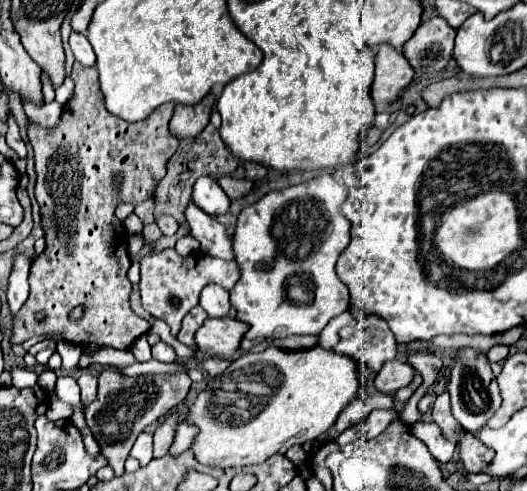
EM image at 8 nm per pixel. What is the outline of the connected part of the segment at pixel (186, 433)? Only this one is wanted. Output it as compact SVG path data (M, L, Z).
M182 420L182 422L178 424L176 438L174 438L176 446L172 446L172 448L170 448L170 454L180 454L180 452L184 452L184 450L190 446L192 438L196 438L196 426L192 426L190 422Z

